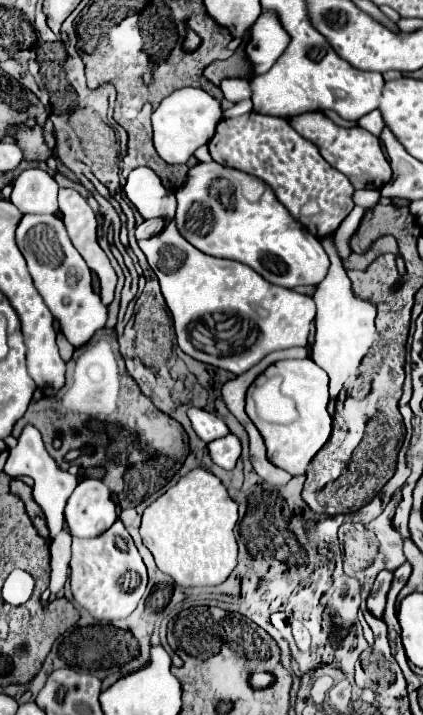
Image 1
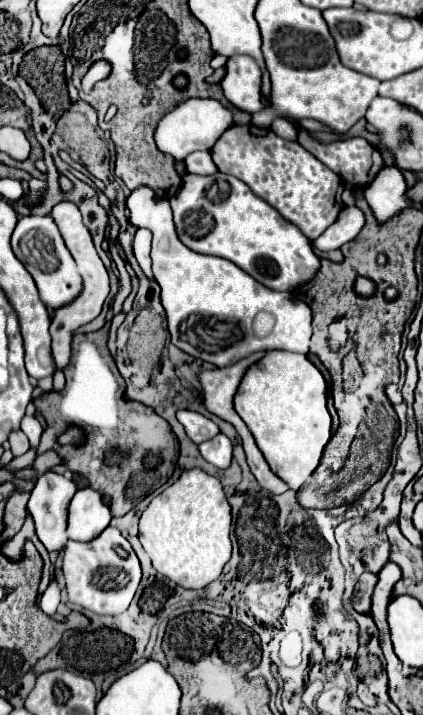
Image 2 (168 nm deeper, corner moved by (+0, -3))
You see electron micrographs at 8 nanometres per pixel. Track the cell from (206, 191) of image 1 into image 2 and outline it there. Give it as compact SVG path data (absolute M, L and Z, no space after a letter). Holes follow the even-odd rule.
M183 175L181 189L169 203L183 245L195 253L219 255L233 261L273 291L291 291L311 281L319 269L319 257L313 253L311 241L233 175Z

